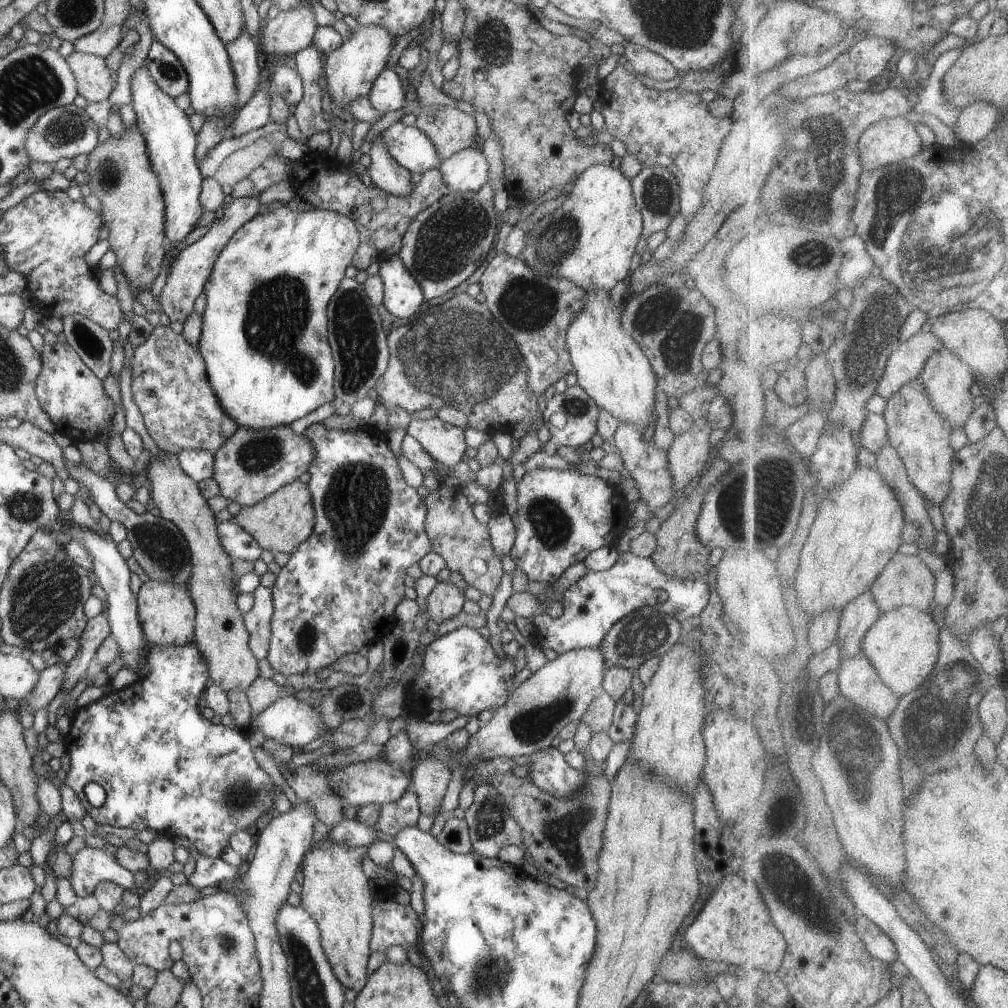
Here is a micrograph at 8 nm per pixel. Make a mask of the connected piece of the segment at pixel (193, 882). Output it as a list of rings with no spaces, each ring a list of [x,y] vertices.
[[[199,854],[194,872],[187,878],[187,884],[199,891],[205,886],[217,886],[224,881],[232,881],[240,876],[237,868],[228,864],[221,856],[209,857]]]

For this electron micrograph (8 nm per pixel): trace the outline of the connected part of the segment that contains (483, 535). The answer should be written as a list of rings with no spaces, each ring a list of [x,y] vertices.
[[[445,482],[430,491],[423,501],[427,508],[425,531],[432,543],[431,550],[444,558],[450,571],[460,573],[467,586],[492,597],[504,574],[502,561],[494,554],[489,528],[480,524],[472,513],[472,504],[457,487],[450,488]]]

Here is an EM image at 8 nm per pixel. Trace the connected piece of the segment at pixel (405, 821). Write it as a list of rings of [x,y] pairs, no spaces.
[[[408,790],[399,801],[381,806],[377,828],[384,834],[396,836],[406,827],[413,827],[420,818],[419,800],[413,790]]]

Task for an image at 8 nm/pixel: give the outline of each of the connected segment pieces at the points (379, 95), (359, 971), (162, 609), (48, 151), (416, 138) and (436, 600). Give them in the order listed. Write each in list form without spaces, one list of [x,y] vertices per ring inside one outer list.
[[[384,68],[373,82],[368,100],[371,105],[382,114],[390,110],[401,109],[406,104],[402,79],[397,73]]]
[[[330,834],[324,837],[319,835],[316,845],[308,852],[302,865],[304,880],[302,880],[302,892],[300,892],[300,905],[305,908],[312,918],[318,923],[323,951],[333,968],[335,977],[347,990],[352,988],[358,992],[368,980],[366,966],[371,954],[370,941],[373,931],[372,905],[374,892],[368,884],[368,877],[362,871],[362,856],[367,854],[366,848],[352,848],[348,845],[339,845]]]
[[[149,579],[142,583],[137,594],[137,609],[148,650],[159,645],[187,645],[192,642],[195,631],[195,604],[188,586],[176,587]]]
[[[74,104],[54,107],[46,111],[30,127],[25,138],[24,148],[32,162],[55,164],[60,158],[74,158],[80,154],[92,152],[98,144],[98,125],[92,120],[86,109],[79,109]]]
[[[396,121],[381,134],[381,142],[389,155],[412,174],[424,174],[442,162],[427,134],[416,127]]]
[[[439,582],[426,598],[427,616],[440,624],[443,620],[455,617],[462,611],[466,602],[465,591],[448,582]]]

